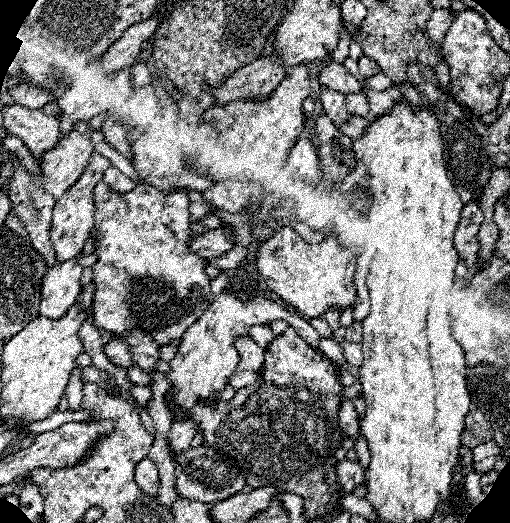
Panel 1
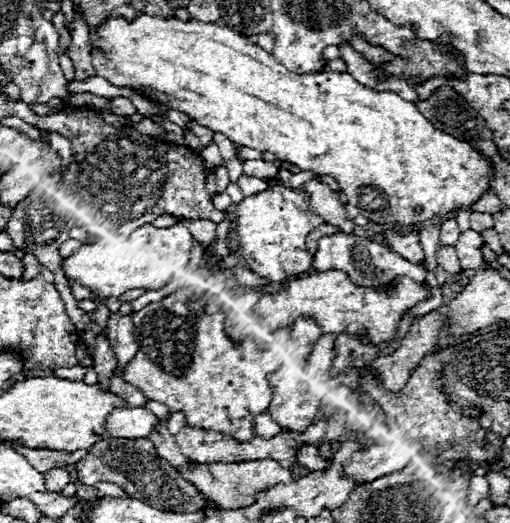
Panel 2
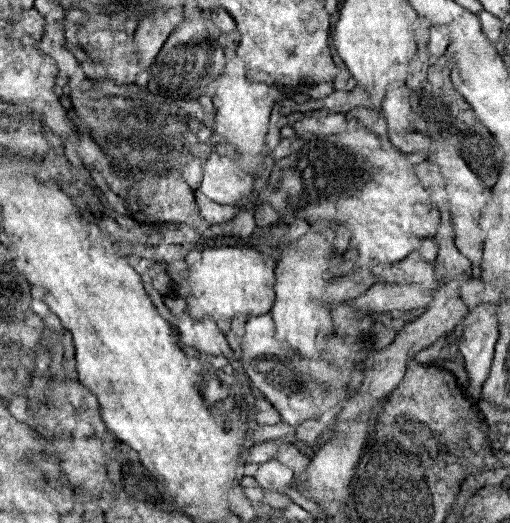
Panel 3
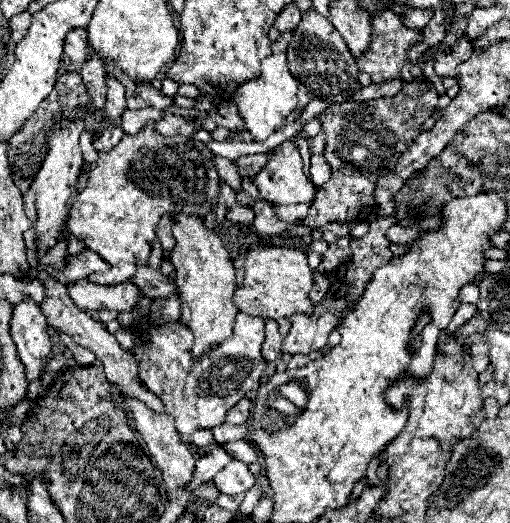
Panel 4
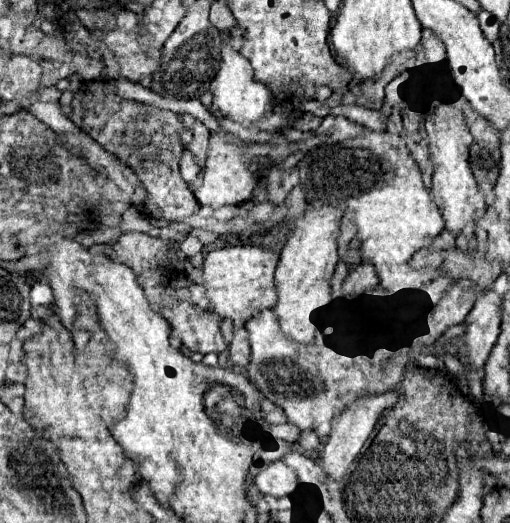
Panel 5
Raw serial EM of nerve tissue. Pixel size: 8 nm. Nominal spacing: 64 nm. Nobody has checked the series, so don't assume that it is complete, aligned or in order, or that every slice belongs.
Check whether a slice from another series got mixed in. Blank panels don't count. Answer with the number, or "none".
none

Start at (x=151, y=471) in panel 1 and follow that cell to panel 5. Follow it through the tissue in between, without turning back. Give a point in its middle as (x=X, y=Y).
(x=221, y=16)

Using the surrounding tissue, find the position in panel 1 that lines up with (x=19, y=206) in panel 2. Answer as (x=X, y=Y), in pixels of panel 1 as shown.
(x=205, y=500)

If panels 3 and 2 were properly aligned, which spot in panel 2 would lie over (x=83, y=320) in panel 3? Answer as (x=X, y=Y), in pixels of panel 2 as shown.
(x=288, y=86)

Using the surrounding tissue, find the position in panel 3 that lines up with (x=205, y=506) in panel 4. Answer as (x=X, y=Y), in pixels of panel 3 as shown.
(x=304, y=506)

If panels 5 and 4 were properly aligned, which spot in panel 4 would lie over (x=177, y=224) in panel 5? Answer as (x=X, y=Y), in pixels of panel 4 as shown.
(x=332, y=224)

